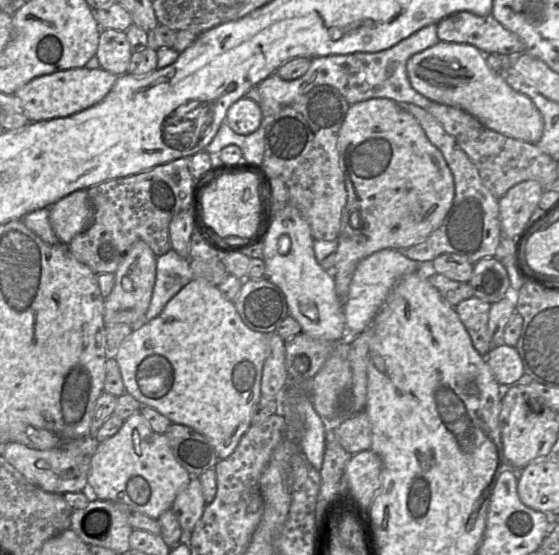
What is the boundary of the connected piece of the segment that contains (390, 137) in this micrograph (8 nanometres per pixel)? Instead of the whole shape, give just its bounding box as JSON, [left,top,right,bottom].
[333,98,455,307]

